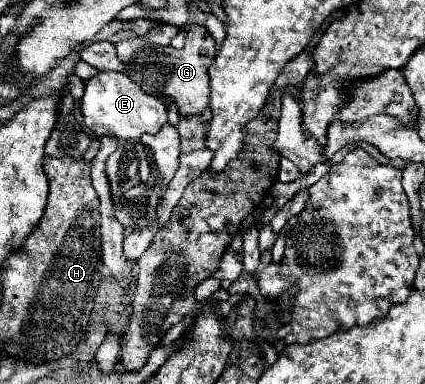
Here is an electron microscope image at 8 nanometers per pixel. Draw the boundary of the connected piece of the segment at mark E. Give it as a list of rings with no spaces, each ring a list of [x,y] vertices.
[[[98,72],[94,78],[90,78],[86,82],[80,110],[84,114],[84,124],[96,136],[108,134],[114,138],[138,138],[144,132],[156,134],[168,120],[164,104],[156,96],[146,94],[122,72]]]

